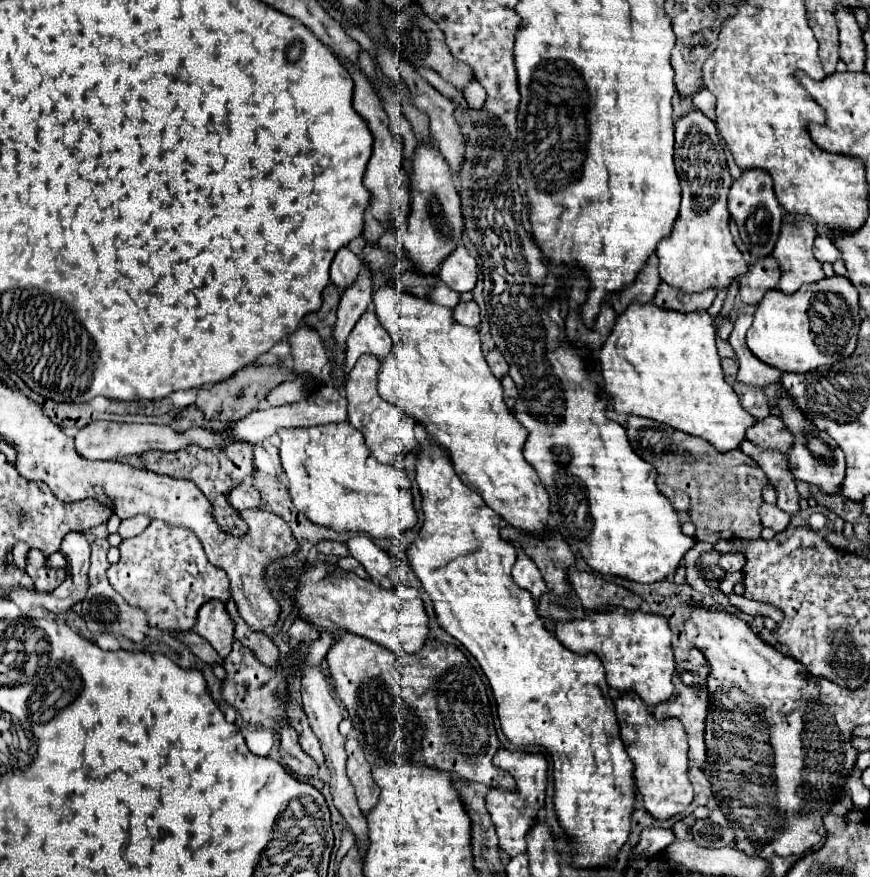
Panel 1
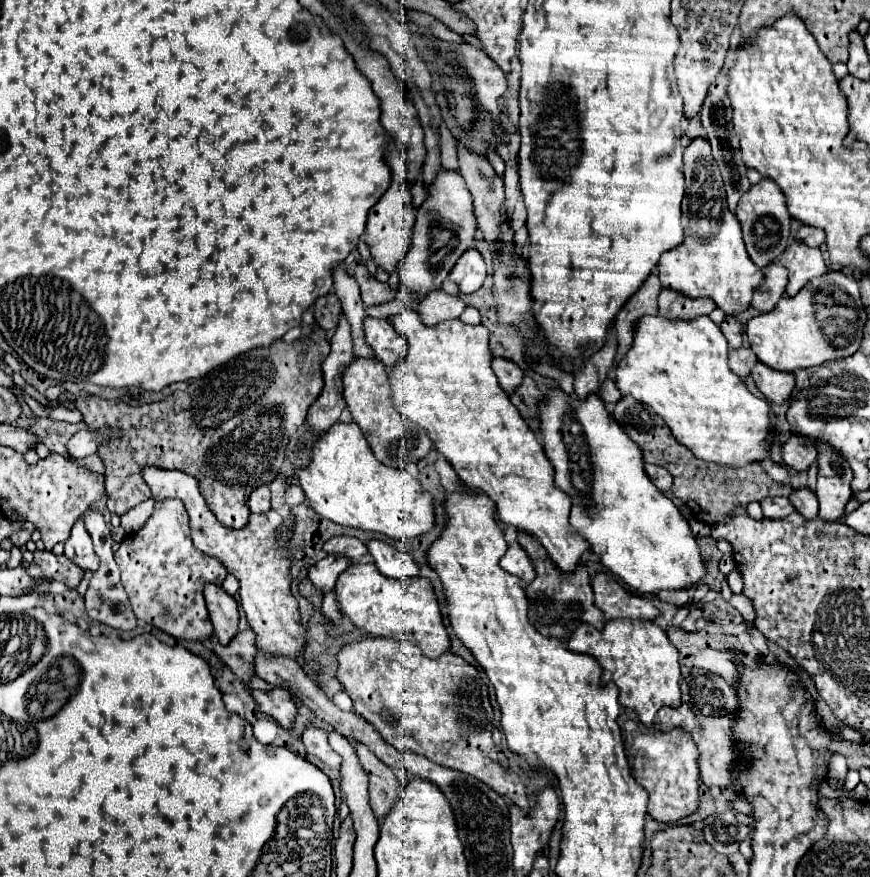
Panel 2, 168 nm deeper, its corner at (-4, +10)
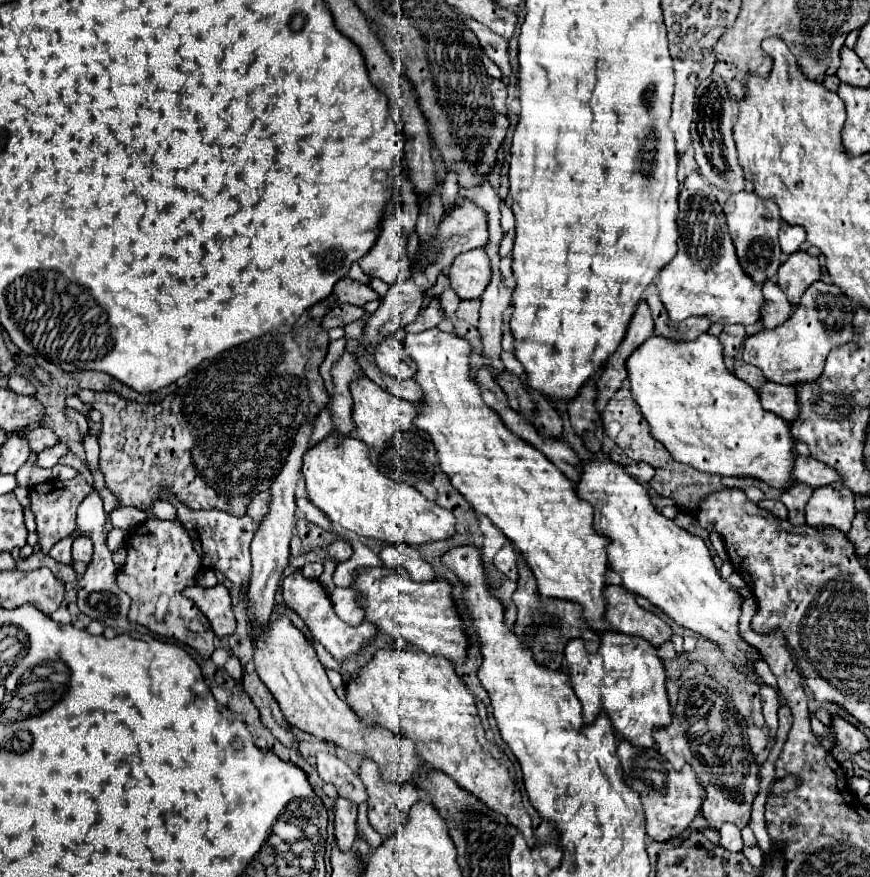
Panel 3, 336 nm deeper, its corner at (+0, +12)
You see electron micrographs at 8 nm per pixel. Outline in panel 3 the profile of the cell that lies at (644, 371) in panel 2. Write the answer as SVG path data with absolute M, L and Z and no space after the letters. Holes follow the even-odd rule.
M703 333L691 343L677 343L653 335L629 357L627 379L631 395L649 423L651 435L663 443L675 461L721 477L753 477L773 489L789 489L797 481L793 475L795 441L789 425L775 413L765 411L759 393L727 371L723 363L723 347L717 337Z

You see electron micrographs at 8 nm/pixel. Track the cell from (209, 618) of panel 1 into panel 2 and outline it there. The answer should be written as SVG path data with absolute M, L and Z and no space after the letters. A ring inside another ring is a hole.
M207 583L203 595L207 601L209 619L213 623L213 635L221 645L227 645L237 635L237 601L229 593L225 593L221 585L215 583Z

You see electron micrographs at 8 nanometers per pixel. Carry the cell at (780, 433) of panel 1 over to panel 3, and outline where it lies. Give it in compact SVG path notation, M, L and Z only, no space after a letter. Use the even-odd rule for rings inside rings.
M803 455L797 457L793 473L795 473L795 477L797 477L799 483L805 483L805 485L809 485L813 489L841 481L839 475L837 475L837 471L833 467L827 467L825 463L819 463L817 459L803 457Z

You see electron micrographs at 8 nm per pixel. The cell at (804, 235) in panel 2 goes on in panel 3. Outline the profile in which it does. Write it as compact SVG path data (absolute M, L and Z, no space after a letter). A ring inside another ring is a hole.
M781 223L781 229L779 229L779 247L783 253L791 255L795 251L799 251L805 243L805 229L803 227L797 227L797 225L787 225L787 223Z

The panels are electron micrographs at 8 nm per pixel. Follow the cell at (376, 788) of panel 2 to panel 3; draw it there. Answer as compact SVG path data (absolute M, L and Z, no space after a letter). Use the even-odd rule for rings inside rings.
M363 759L359 777L369 795L369 823L383 837L395 835L407 823L411 806L419 800L419 791L413 785L399 787L385 783L379 767L371 759Z

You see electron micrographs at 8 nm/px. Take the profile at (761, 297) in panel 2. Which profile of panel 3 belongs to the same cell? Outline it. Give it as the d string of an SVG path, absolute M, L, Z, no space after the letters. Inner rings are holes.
M767 281L763 283L763 297L765 297L765 303L763 303L763 325L767 329L773 329L773 327L779 327L779 323L785 323L793 313L793 305L789 303L787 295L783 291L779 291L777 283L773 281Z

